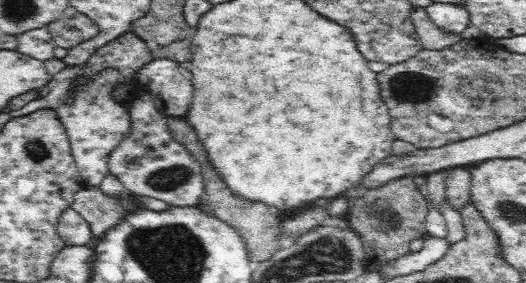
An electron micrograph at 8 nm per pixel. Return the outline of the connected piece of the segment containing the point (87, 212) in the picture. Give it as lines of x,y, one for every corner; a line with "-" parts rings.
89,186
78,189
73,194
70,208
89,224
93,241
104,237
109,229
123,223
123,217
137,211
141,203
137,195
125,191
120,194
107,194
101,186

